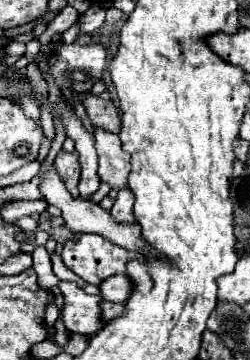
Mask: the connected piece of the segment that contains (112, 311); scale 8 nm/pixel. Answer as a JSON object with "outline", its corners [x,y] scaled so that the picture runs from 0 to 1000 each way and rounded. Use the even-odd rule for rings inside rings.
{"outline":[[[408,836],[408,881],[416,881],[416,892],[448,892],[448,886],[464,886],[480,869],[496,869],[496,842]]]}

